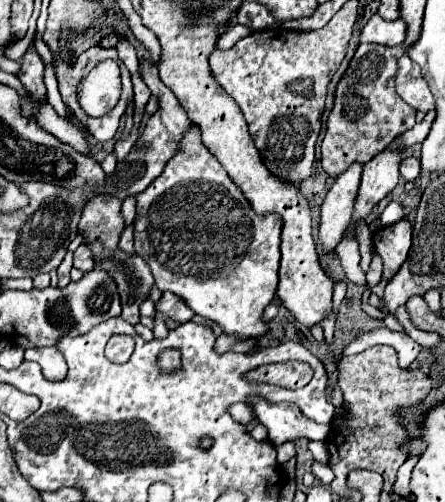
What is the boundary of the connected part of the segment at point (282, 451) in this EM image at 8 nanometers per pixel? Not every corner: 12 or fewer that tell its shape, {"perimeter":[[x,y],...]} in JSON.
{"perimeter":[[290,441],[276,447],[276,459],[284,465],[296,455]]}

